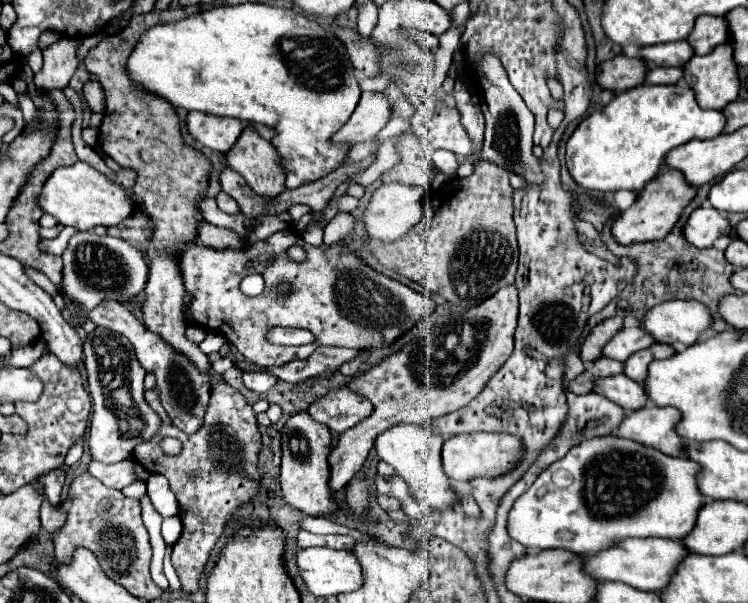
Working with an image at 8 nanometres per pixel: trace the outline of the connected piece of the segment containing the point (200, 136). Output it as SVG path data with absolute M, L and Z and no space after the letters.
M189 112L185 122L189 134L197 142L223 154L237 142L243 130L243 124L237 118L221 118L205 112Z

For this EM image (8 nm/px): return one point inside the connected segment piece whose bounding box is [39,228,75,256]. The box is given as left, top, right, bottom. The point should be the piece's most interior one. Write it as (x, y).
(57, 246)

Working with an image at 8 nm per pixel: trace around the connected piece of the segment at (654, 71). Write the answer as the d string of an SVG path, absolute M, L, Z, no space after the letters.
M653 66L645 74L647 84L677 84L679 76L683 76L681 68L663 68L663 66Z

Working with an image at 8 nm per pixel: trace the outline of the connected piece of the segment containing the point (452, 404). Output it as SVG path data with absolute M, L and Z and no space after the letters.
M503 286L497 290L491 298L485 302L469 308L469 310L453 310L449 314L437 316L437 322L433 330L427 334L423 340L413 340L405 344L401 350L393 352L391 356L383 358L379 364L371 366L369 370L361 372L357 378L353 378L347 386L353 392L359 392L373 404L373 414L369 418L363 418L355 426L351 426L347 432L339 436L337 446L329 454L329 488L331 492L339 492L351 476L355 476L367 454L373 448L375 436L383 432L383 428L389 428L393 424L401 422L411 422L411 424L427 424L437 416L455 412L463 406L467 406L477 394L483 392L487 382L493 378L493 374L503 366L503 362L511 356L513 352L513 334L517 328L517 288L515 286Z

